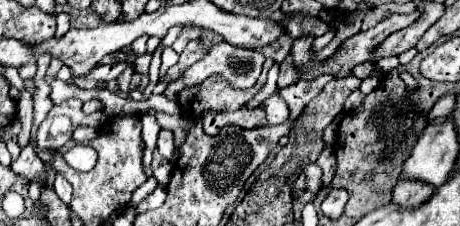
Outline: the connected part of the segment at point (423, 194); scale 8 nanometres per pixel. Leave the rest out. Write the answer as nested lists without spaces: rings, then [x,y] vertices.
[[[399,180],[393,188],[393,202],[401,208],[415,208],[423,204],[433,194],[433,188],[427,186],[423,180]]]

